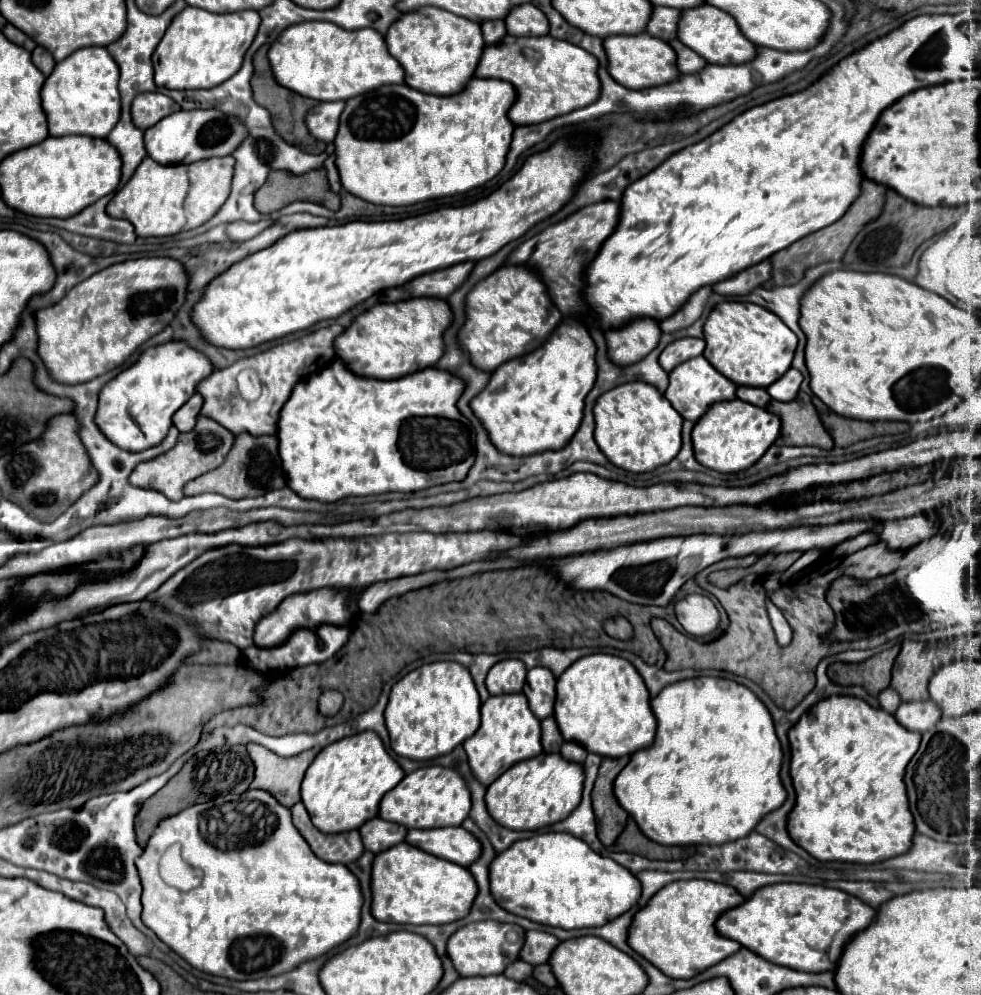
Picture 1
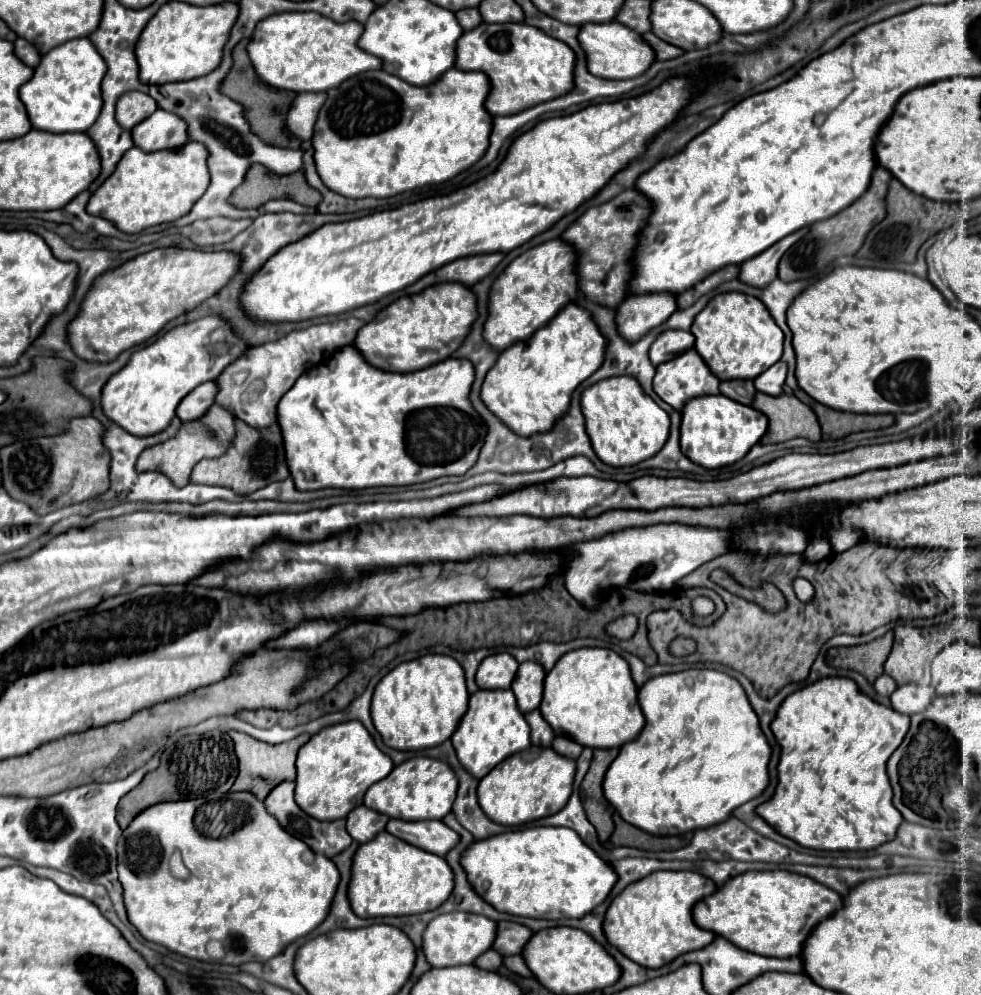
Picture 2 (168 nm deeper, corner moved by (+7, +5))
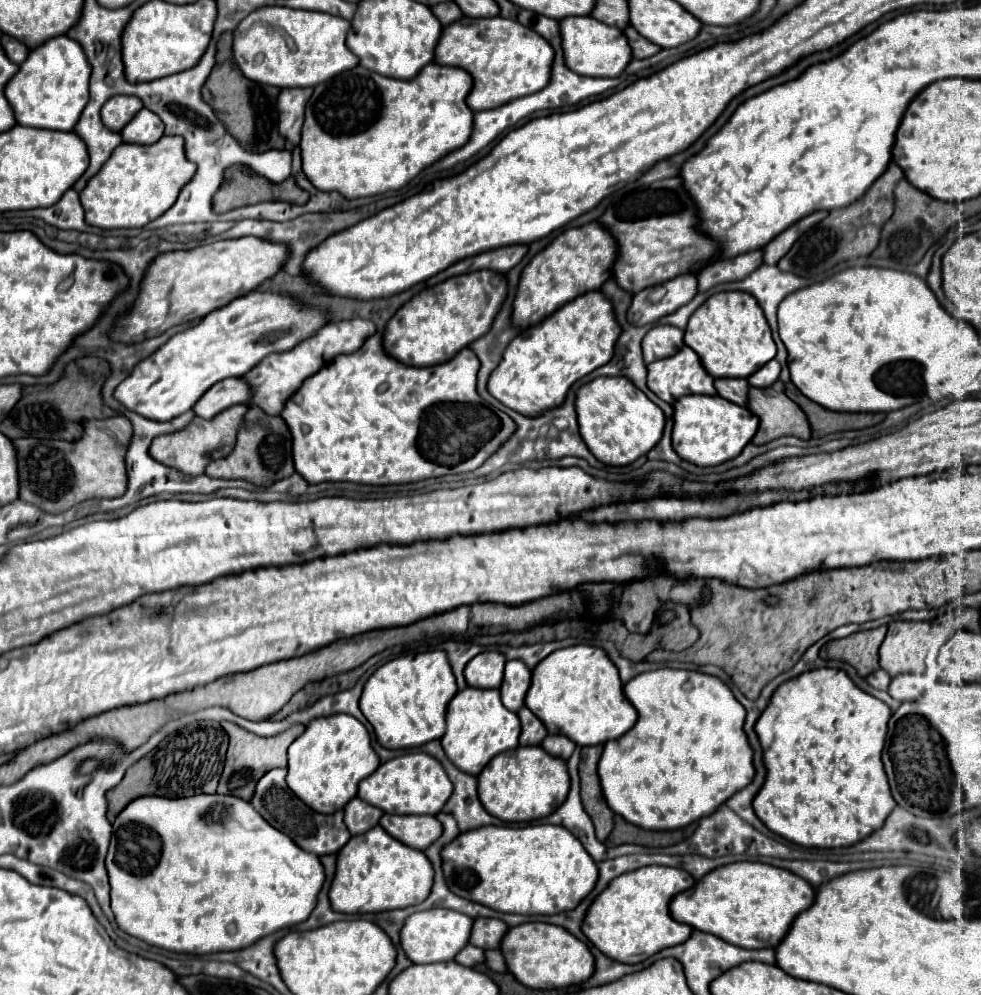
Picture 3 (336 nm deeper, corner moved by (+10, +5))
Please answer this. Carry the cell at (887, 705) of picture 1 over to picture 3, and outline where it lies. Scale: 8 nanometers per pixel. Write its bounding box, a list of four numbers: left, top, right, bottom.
[867,670,891,690]

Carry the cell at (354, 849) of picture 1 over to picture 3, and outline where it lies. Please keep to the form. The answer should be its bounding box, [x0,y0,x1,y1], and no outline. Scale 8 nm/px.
[251,768,351,856]

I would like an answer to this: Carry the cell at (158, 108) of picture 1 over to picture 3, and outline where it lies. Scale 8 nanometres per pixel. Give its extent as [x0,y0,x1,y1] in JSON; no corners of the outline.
[101,96,143,132]

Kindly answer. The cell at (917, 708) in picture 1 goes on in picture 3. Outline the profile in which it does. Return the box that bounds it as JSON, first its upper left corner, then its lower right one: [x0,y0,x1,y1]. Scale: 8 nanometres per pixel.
[889,674,925,702]

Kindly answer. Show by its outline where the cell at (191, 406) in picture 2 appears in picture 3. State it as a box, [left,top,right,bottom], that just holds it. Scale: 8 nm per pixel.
[193,378,251,420]

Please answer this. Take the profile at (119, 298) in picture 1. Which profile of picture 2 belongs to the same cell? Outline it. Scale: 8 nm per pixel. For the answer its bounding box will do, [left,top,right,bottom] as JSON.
[68,246,242,362]

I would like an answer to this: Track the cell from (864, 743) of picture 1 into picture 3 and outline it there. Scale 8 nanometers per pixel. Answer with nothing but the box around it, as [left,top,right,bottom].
[753,668,895,848]

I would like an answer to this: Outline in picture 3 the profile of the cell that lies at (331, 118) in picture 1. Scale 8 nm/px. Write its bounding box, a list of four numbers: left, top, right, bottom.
[277,88,313,144]

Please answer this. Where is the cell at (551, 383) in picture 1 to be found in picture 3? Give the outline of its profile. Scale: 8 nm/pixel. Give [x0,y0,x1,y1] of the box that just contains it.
[487,292,619,416]

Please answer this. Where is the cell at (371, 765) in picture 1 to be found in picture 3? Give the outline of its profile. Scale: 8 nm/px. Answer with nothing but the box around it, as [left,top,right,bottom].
[287,714,381,814]

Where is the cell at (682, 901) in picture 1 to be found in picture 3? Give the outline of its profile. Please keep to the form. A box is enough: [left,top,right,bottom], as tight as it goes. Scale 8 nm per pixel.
[583,866,695,964]

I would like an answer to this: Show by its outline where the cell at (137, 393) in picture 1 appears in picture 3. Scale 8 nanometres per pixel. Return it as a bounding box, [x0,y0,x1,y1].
[115,292,327,420]

